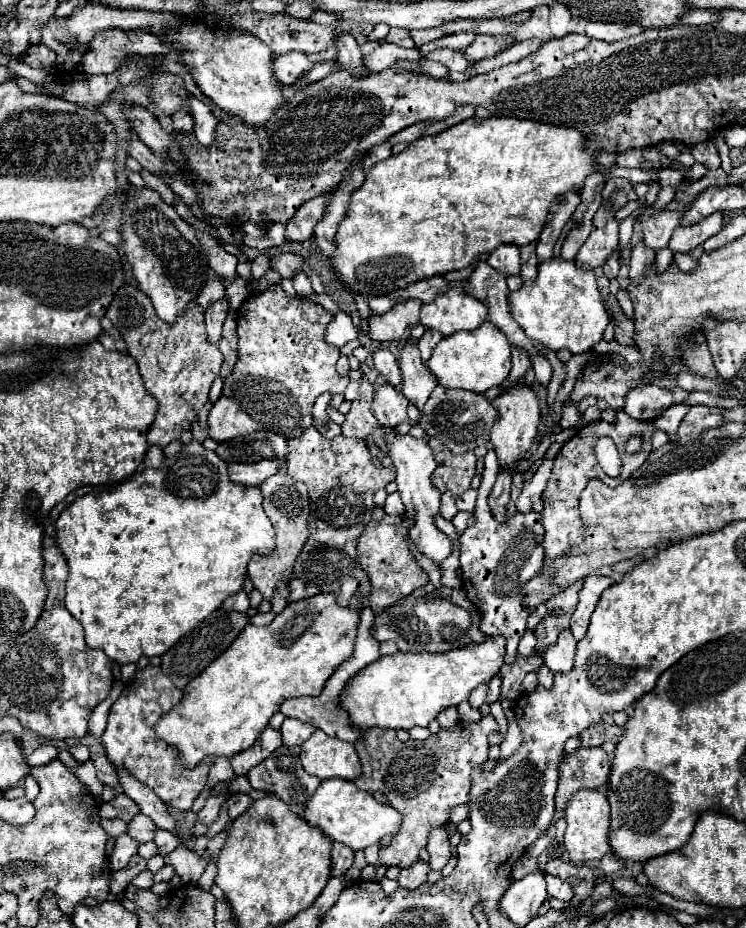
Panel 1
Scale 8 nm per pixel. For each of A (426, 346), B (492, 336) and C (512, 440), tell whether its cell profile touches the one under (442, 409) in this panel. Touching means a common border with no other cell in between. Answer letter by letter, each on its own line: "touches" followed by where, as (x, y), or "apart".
A: apart
B: touches (460, 389)
C: touches (495, 421)

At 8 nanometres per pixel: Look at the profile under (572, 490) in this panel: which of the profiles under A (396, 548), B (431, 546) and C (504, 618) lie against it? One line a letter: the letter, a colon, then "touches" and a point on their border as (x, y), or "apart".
A: apart
B: apart
C: touches (542, 540)

